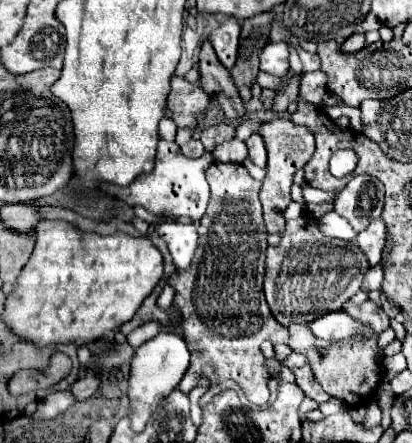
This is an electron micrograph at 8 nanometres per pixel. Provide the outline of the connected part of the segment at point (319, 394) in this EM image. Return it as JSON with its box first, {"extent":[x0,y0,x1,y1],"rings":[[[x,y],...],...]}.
{"extent":[293,366,331,404],"rings":[[[303,366],[303,368],[293,368],[293,374],[297,378],[297,384],[301,386],[301,390],[305,392],[305,396],[309,396],[313,402],[317,404],[323,404],[323,402],[329,402],[331,396],[319,386],[319,382],[315,380],[313,372],[309,366]]]}

